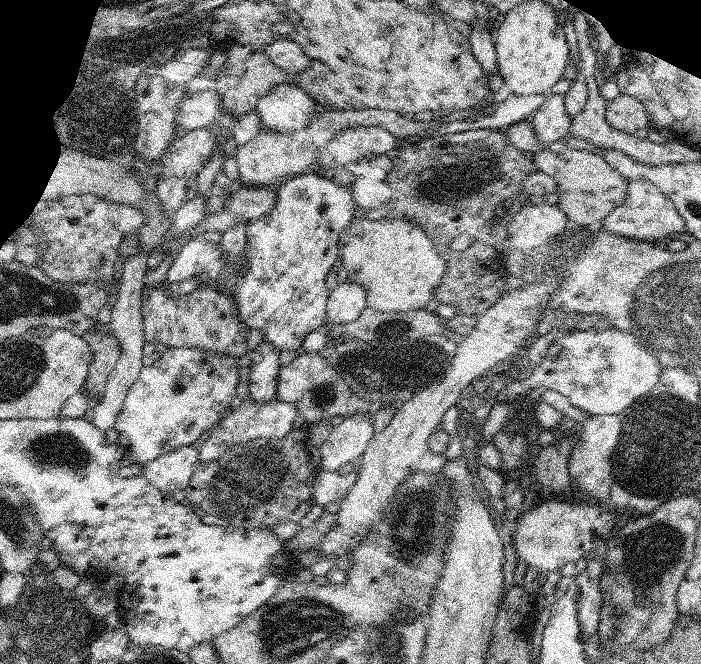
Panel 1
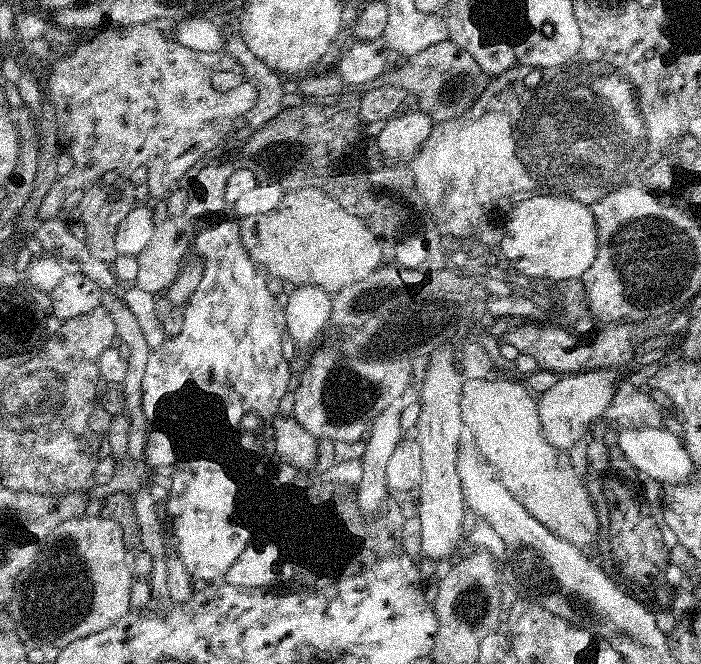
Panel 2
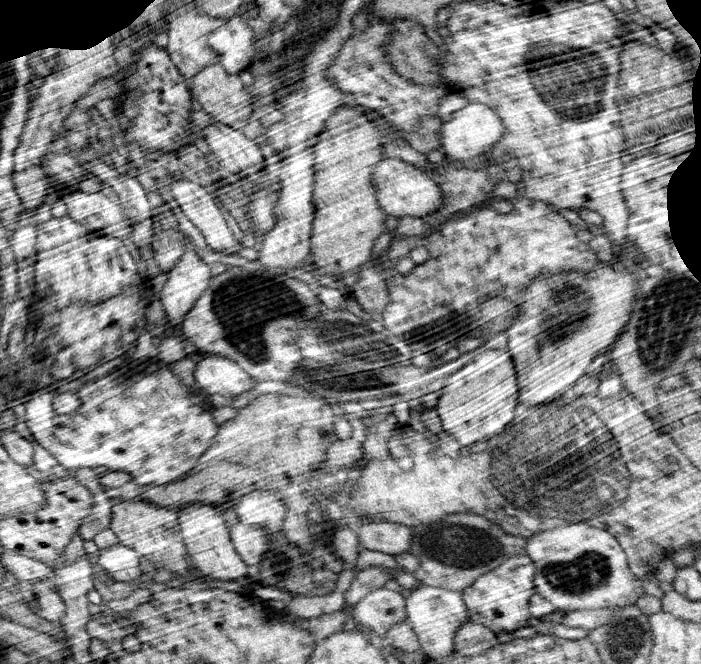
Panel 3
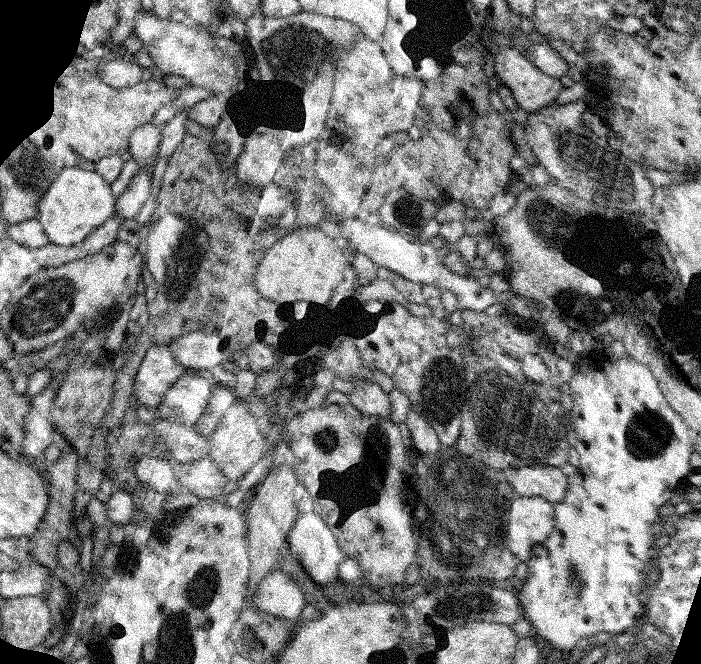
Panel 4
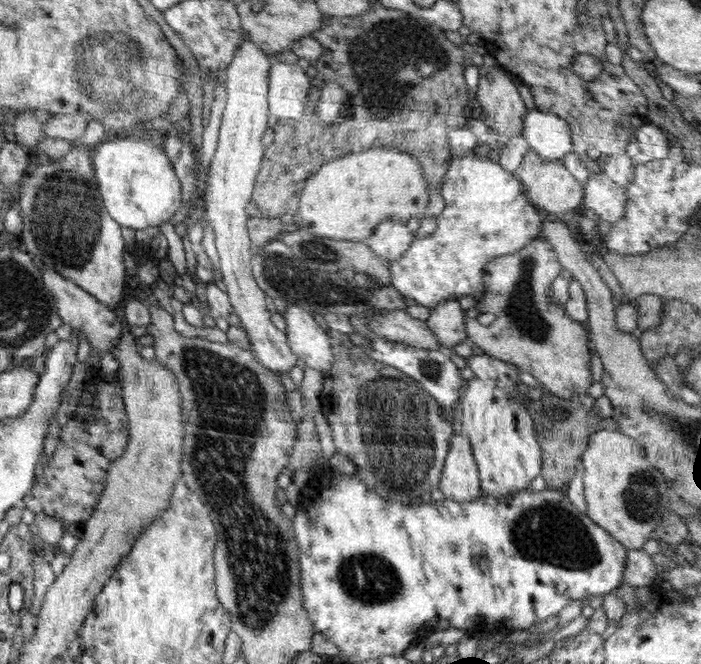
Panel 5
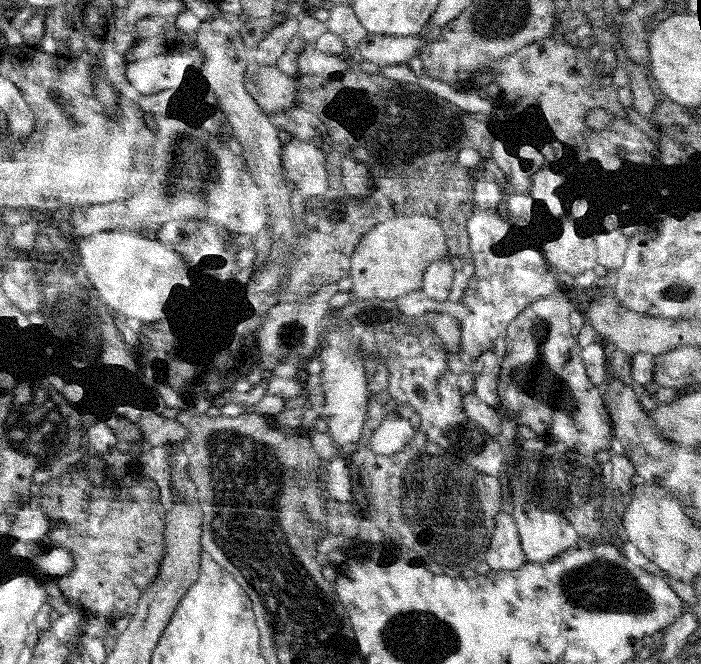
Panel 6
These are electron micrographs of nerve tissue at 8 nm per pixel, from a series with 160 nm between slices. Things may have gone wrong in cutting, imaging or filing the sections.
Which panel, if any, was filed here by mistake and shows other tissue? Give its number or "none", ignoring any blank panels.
none

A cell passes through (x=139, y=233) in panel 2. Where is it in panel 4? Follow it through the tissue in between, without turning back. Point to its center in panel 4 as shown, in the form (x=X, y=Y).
(x=185, y=404)

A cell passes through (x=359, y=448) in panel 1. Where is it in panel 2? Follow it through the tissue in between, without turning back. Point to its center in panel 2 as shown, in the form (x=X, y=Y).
(x=386, y=432)

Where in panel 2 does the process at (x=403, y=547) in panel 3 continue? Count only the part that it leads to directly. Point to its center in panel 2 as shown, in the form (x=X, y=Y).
(x=399, y=140)

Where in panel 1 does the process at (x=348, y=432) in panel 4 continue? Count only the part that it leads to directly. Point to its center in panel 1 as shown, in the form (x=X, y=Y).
(x=208, y=319)

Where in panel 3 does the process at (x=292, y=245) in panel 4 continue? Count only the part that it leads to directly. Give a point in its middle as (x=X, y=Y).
(x=273, y=442)

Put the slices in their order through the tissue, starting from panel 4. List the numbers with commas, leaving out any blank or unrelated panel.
4, 6, 5, 1, 2, 3

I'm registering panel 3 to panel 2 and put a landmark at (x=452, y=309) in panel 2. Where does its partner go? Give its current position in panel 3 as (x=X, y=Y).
(x=373, y=348)

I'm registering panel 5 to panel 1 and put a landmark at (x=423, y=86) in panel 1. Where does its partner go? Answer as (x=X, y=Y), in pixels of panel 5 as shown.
(x=488, y=22)

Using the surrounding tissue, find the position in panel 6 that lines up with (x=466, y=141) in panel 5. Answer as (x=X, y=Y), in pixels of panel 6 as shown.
(x=486, y=204)

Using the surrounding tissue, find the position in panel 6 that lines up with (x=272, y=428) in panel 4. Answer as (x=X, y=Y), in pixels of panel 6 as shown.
(x=547, y=275)

